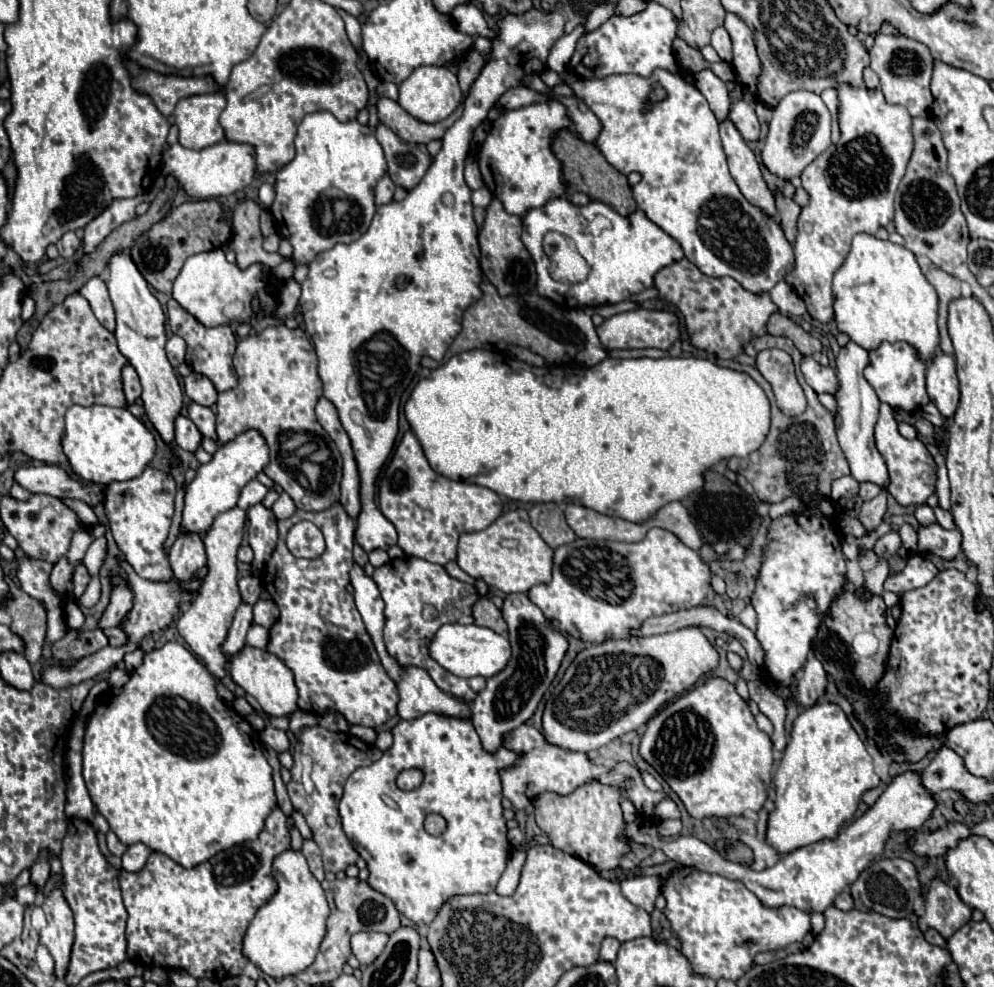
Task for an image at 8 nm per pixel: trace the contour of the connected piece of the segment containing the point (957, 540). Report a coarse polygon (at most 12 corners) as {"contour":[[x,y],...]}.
{"contour":[[937,522],[919,526],[921,554],[955,558],[961,550],[959,530]]}

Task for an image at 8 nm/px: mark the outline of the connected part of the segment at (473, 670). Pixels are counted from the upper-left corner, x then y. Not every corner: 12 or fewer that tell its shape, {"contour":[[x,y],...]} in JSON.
{"contour":[[445,624],[429,652],[461,678],[491,678],[511,658],[489,628]]}

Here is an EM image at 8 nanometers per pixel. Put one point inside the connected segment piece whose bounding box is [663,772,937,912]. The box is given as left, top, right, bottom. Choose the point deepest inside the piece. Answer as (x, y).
(810, 878)

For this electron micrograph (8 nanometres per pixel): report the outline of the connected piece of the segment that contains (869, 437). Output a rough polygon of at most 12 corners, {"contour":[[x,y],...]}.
{"contour":[[867,350],[837,355],[837,438],[857,482],[889,484],[875,448],[879,398]]}

